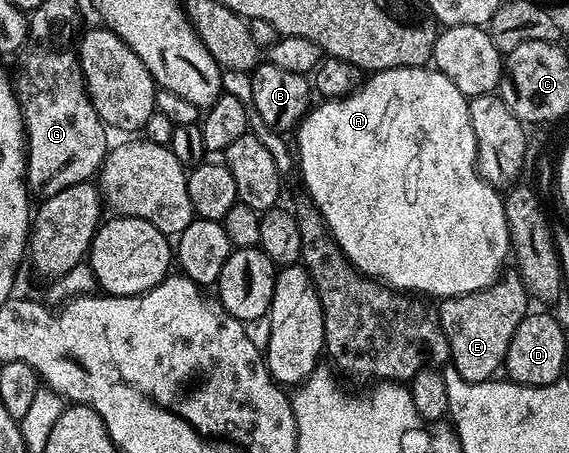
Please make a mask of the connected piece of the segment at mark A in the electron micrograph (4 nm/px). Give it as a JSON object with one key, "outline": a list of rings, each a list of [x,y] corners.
{"outline":[[[406,65],[372,72],[359,88],[347,96],[320,100],[299,122],[294,136],[296,135],[295,145],[299,148],[299,169],[303,172],[306,196],[319,208],[319,213],[335,237],[336,243],[343,248],[343,253],[360,274],[378,279],[396,291],[406,291],[411,295],[428,293],[429,296],[435,297],[434,299],[442,299],[460,297],[462,293],[472,293],[489,287],[504,272],[503,260],[506,257],[508,260],[509,257],[511,232],[507,230],[507,216],[503,210],[500,190],[480,176],[479,167],[476,165],[478,141],[474,137],[468,102],[468,98],[464,97],[461,91],[457,91],[455,84],[438,69]]]}

